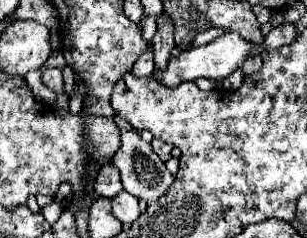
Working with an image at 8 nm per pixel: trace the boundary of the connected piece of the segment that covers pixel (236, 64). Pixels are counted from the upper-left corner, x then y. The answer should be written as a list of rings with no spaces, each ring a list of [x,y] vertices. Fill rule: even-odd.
[[[226,33],[214,41],[210,41],[208,45],[202,45],[202,47],[194,47],[194,49],[188,49],[188,51],[182,51],[180,55],[176,57],[170,57],[168,61],[168,67],[166,71],[154,71],[152,77],[156,77],[160,83],[168,85],[168,87],[174,87],[182,81],[196,81],[200,77],[206,77],[206,79],[214,79],[214,81],[222,81],[226,79],[228,75],[232,75],[236,69],[242,67],[242,63],[252,55],[252,51],[256,51],[258,45],[254,43],[248,43],[246,39],[242,39],[238,33]]]

